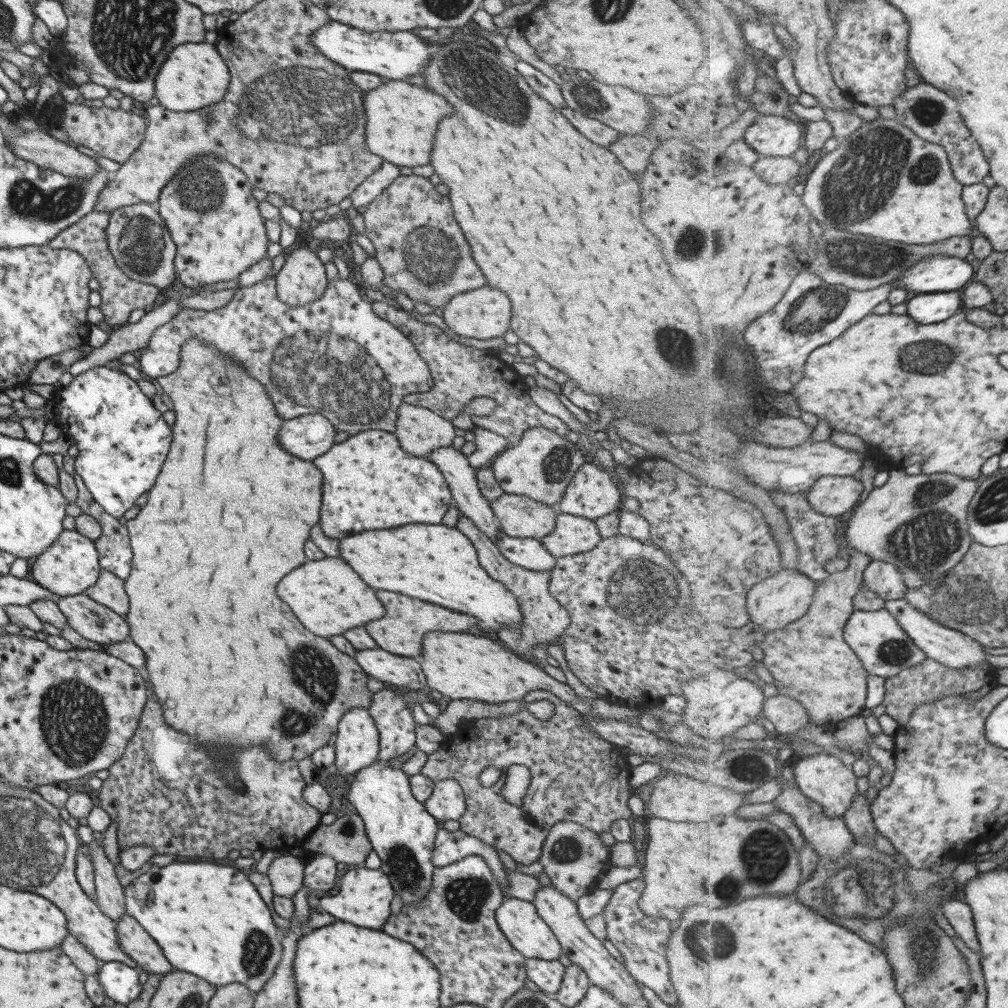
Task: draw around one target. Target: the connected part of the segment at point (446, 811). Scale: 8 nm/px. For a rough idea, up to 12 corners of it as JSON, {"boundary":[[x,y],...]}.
{"boundary":[[453,779],[435,781],[422,803],[439,826],[466,808]]}

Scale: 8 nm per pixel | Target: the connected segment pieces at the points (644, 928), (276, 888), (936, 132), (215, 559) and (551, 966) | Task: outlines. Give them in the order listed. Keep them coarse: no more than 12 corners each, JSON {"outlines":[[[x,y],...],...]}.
{"outlines":[[[644,880],[614,888],[605,940],[661,1002],[677,996],[665,954],[671,930],[638,907]],[[273,857],[266,872],[272,893],[291,899],[301,888],[303,859]],[[921,82],[901,94],[898,120],[943,146],[964,186],[990,175],[959,103]],[[189,338],[128,640],[197,746],[303,760],[368,675],[275,596],[321,474]],[[525,959],[525,974],[540,991],[559,990],[564,967]]]}

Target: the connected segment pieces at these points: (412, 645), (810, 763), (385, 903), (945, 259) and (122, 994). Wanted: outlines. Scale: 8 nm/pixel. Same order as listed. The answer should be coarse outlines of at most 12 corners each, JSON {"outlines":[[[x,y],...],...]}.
{"outlines":[[[375,592],[385,616],[363,628],[391,655],[416,658],[429,630],[465,632],[469,616]],[[826,751],[793,765],[801,792],[844,817],[857,776]],[[345,869],[318,898],[337,920],[379,930],[393,888],[383,872]],[[955,256],[923,258],[898,276],[914,294],[951,292],[973,278]],[[104,963],[95,974],[108,1003],[127,1005],[142,977],[123,963]]]}

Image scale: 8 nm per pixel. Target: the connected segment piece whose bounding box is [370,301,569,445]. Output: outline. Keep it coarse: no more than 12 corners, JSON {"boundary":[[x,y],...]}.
{"boundary":[[381,301],[372,311],[413,343],[433,387],[403,396],[450,421],[493,398],[474,426],[515,444],[527,428],[566,438],[512,367]]}

